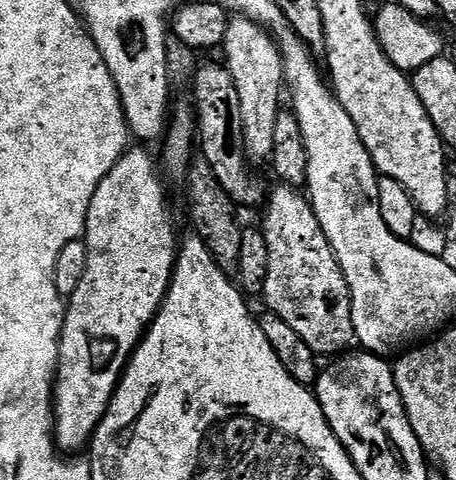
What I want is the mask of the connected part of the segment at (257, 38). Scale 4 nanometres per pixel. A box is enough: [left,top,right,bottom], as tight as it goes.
[223,17,285,164]

